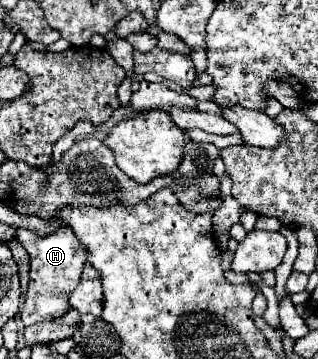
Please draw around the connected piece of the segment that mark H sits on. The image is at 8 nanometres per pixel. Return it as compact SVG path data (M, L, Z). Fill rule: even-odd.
M62 225L60 229L56 229L54 233L44 235L44 237L40 237L28 229L18 229L16 239L22 247L26 247L26 251L30 253L30 259L32 259L30 287L28 287L26 301L24 301L24 307L20 313L24 327L62 317L64 313L70 311L68 299L70 299L72 291L76 289L82 269L86 265L86 247L78 241L78 237L74 235L74 231L68 225Z

